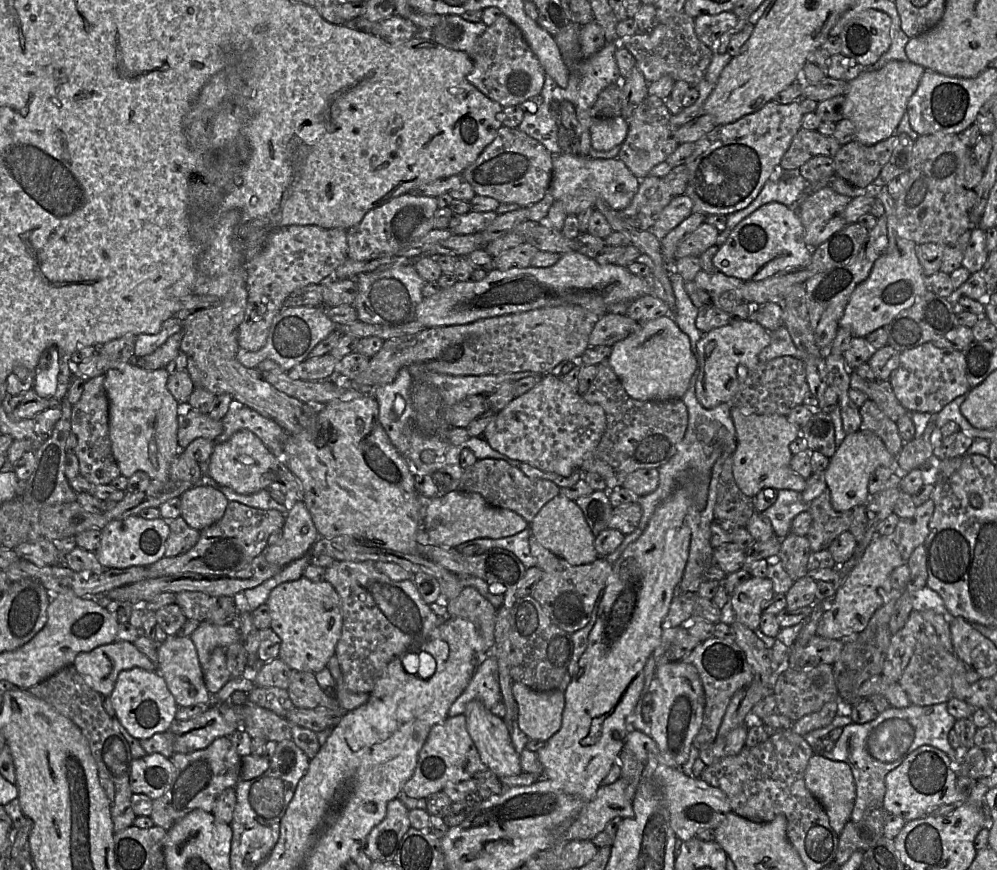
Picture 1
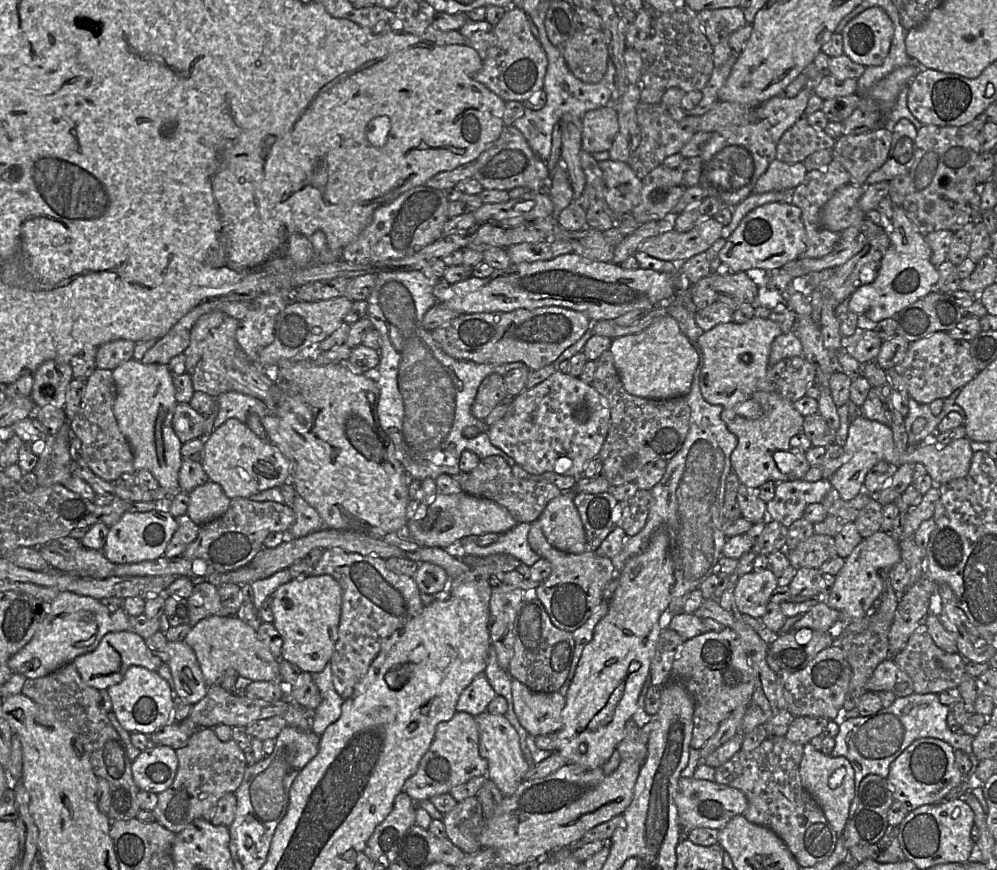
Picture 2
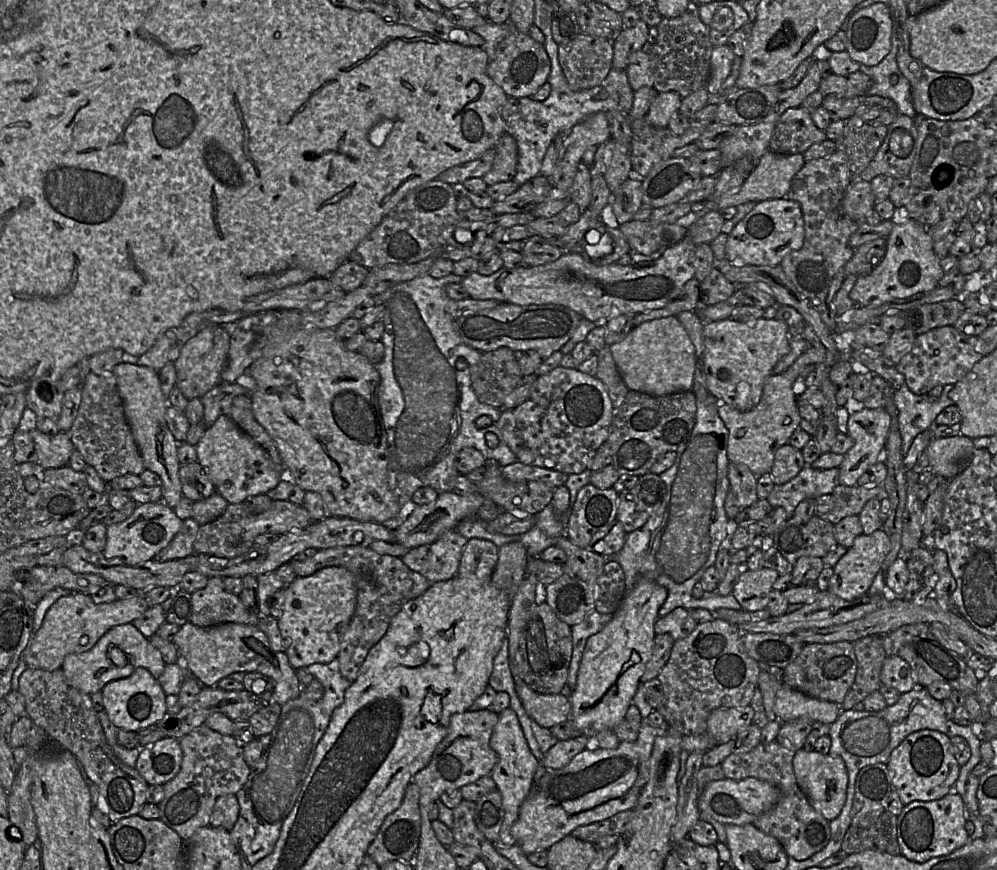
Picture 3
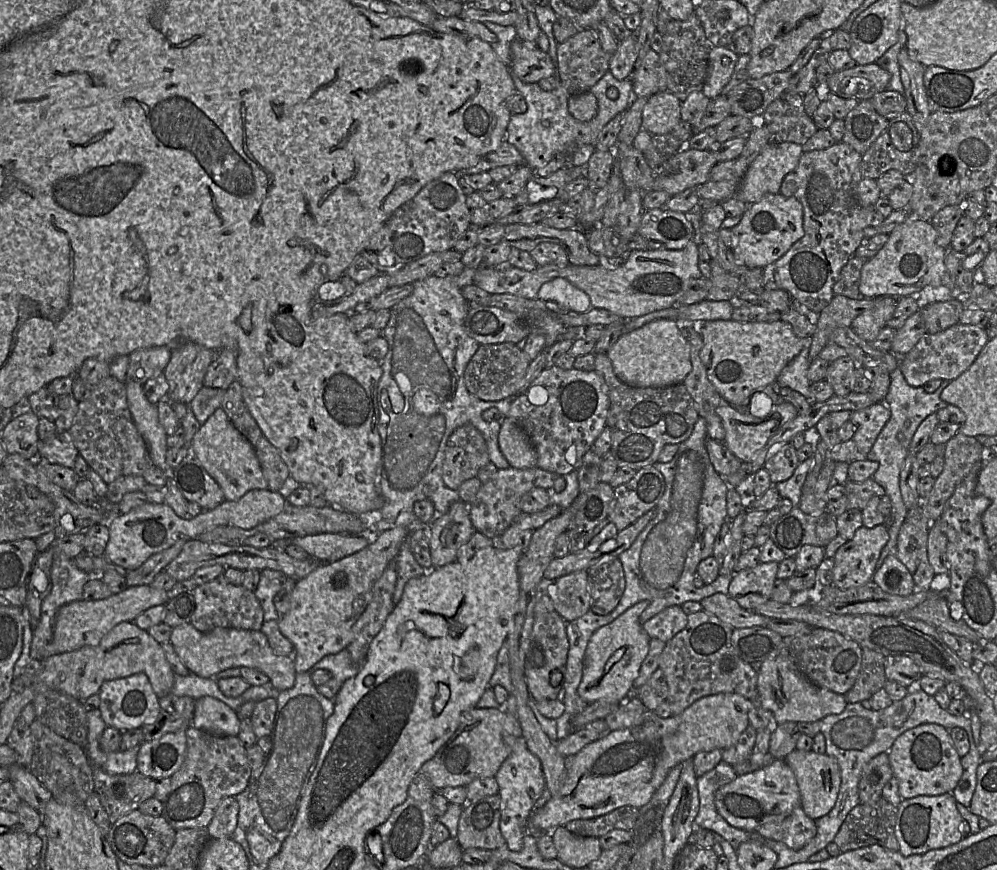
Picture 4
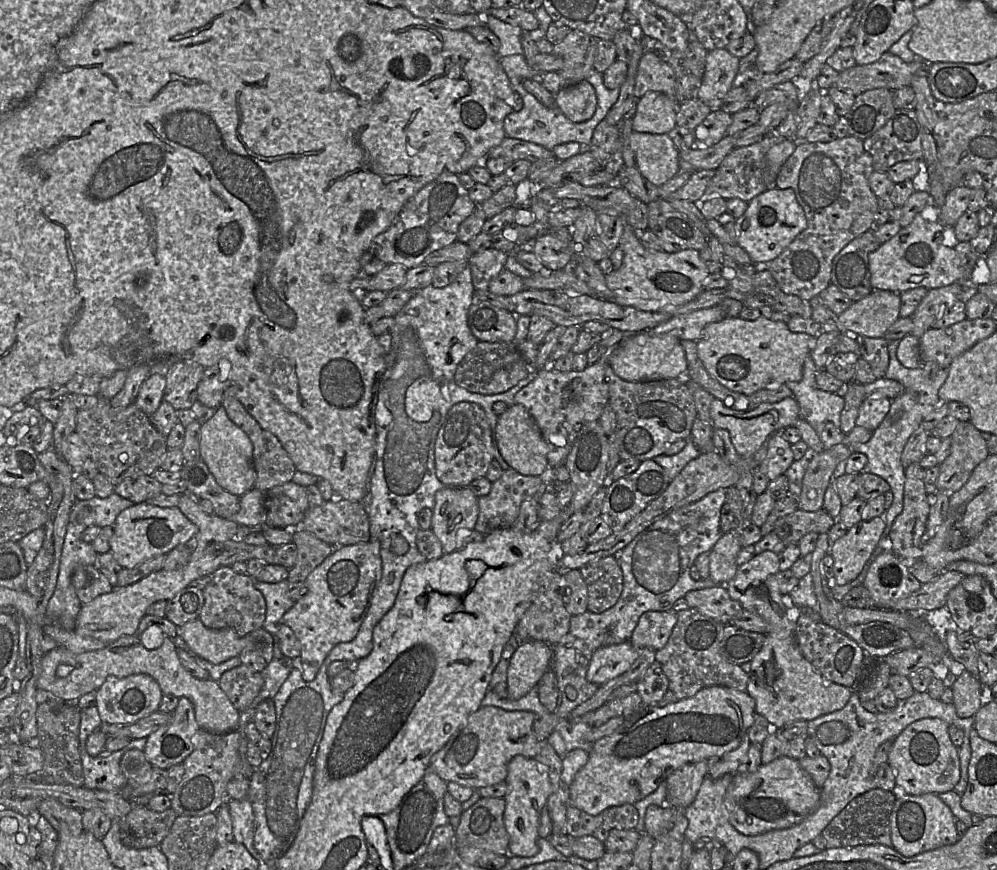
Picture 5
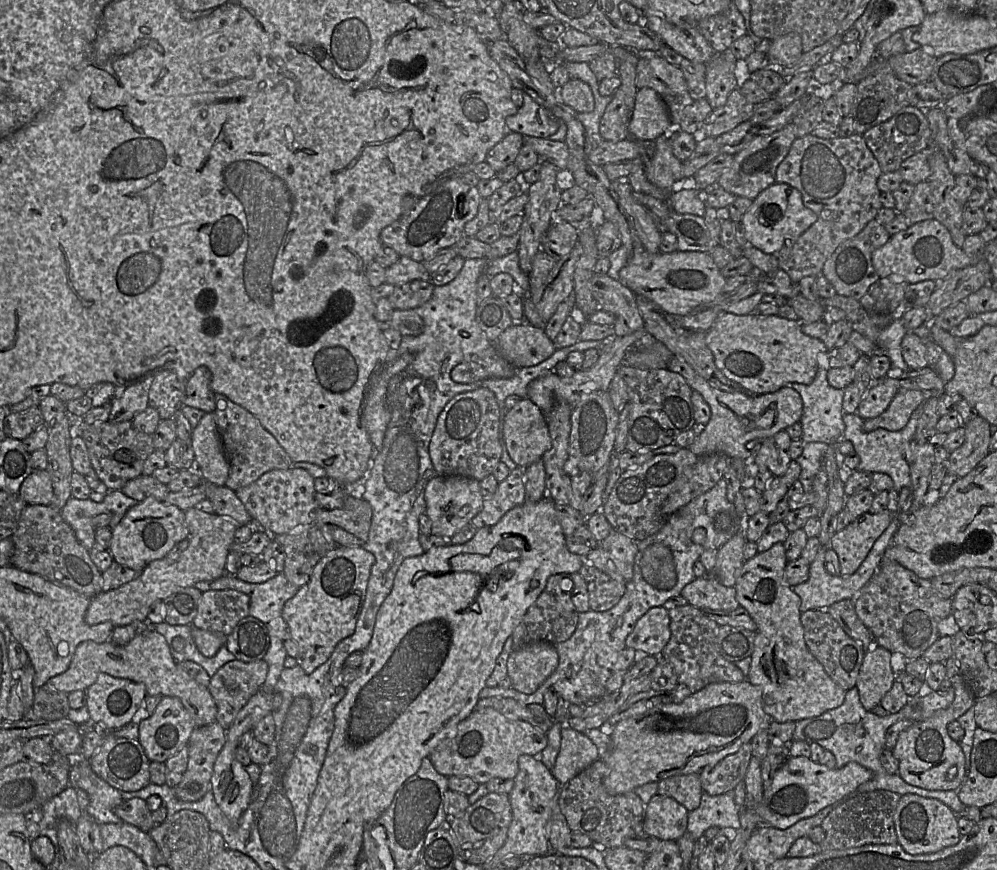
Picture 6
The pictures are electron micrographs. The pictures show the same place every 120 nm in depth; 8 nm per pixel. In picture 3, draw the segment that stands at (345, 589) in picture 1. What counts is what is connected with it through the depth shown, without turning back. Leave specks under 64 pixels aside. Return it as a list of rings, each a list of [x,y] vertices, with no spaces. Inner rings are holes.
[[[363,546],[321,549],[304,561],[292,559],[289,563],[297,577],[310,576],[330,566],[344,567],[353,574],[357,587],[356,608],[341,638],[340,651],[336,657],[341,675],[353,683],[369,650],[385,635],[391,620],[410,600],[409,594],[413,586],[410,569],[399,557],[380,555]]]

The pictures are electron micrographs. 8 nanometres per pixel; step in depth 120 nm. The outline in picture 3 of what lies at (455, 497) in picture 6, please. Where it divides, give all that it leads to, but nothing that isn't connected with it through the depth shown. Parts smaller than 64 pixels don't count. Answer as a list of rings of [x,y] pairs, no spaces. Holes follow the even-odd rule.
[[[454,529],[443,533],[429,545],[427,570],[424,576],[431,584],[449,580],[458,573],[467,542],[468,539]]]

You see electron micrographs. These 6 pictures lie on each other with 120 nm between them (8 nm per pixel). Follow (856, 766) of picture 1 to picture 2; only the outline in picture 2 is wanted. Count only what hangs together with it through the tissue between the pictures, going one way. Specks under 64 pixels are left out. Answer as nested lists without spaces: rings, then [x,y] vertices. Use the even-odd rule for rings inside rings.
[[[916,694],[897,697],[887,708],[882,708],[870,716],[849,716],[846,712],[845,720],[839,725],[839,732],[835,737],[833,757],[846,757],[854,770],[855,796],[850,805],[849,817],[852,817],[859,804],[858,786],[868,774],[877,774],[887,778],[890,764],[915,740],[920,738],[935,738],[952,746],[954,750],[965,752],[971,760],[972,766],[967,776],[975,774],[979,760],[973,753],[974,737],[965,733],[954,733],[947,725],[947,715],[950,707],[940,703],[937,694]]]

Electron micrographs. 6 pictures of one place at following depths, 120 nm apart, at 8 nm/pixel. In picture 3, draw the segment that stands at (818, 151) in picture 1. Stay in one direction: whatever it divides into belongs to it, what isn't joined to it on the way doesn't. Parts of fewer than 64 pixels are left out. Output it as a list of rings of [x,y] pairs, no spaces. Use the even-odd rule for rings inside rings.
[[[803,105],[787,109],[780,117],[770,140],[770,150],[781,154],[804,153],[812,144],[827,139]]]

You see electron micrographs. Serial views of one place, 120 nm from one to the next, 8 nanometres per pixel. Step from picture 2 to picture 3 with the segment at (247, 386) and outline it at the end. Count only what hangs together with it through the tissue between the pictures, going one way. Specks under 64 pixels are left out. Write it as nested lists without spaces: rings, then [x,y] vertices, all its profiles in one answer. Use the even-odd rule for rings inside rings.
[[[209,324],[190,338],[182,347],[174,362],[176,369],[175,386],[188,400],[203,397],[209,390],[222,382],[221,373],[228,358],[230,333],[231,330],[227,326]]]

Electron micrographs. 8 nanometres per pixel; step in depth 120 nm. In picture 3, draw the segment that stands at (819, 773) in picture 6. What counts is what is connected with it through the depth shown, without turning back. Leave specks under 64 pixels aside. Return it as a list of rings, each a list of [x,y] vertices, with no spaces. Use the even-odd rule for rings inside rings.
[[[754,777],[743,780],[724,778],[711,781],[705,786],[699,795],[698,807],[724,825],[753,823],[777,803],[779,794],[778,788],[765,780]]]

